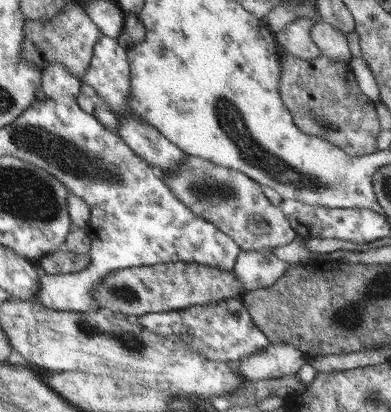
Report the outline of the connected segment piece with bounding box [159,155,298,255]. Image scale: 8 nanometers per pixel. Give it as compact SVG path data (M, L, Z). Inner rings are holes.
M186 155L179 167L159 177L182 204L230 235L244 251L270 255L274 248L292 242L298 234L283 209L269 200L263 186L239 170Z

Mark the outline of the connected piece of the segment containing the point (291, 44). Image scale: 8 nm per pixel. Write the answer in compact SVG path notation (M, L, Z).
M316 15L312 19L298 19L276 34L287 53L304 60L314 60L322 56L318 45L311 39L311 26L318 20L320 16Z

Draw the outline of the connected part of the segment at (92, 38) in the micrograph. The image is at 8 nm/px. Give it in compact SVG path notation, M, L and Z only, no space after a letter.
M68 3L53 19L39 21L28 19L23 24L23 58L38 69L47 69L55 63L65 67L82 84L87 74L95 47L98 46L100 29L88 16L81 3Z

